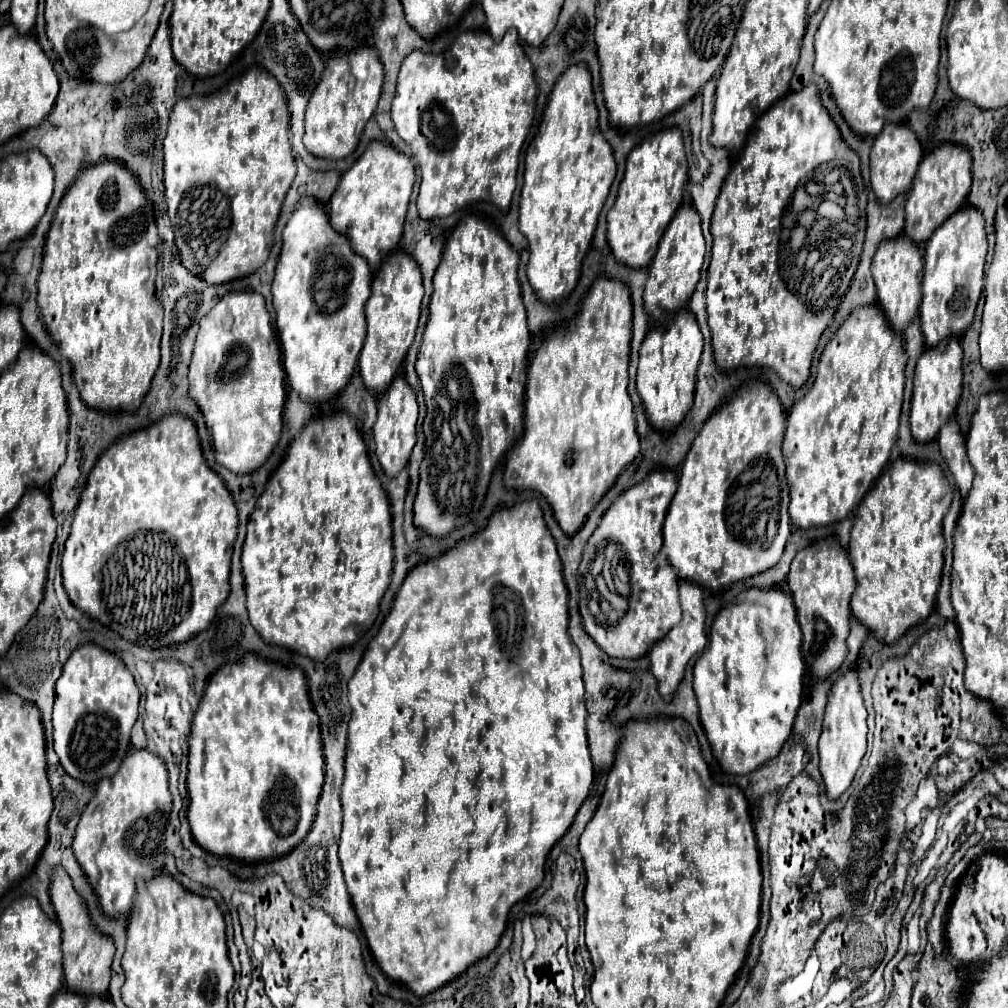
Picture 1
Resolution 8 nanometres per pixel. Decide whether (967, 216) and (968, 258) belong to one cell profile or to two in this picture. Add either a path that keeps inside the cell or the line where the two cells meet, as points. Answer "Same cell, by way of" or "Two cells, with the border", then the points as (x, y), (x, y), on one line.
Same cell, by way of (958, 230), (967, 255)

